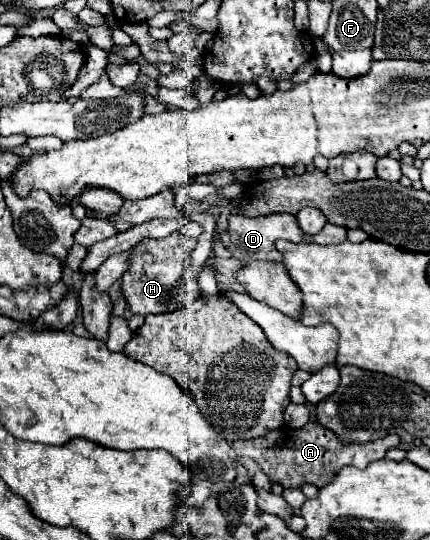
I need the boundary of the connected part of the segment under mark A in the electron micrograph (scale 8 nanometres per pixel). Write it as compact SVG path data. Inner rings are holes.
M307 422L303 428L297 430L283 426L259 438L237 440L233 442L233 450L237 452L237 456L247 456L257 460L257 464L269 476L269 480L281 484L283 488L301 488L303 484L315 484L317 488L323 488L333 480L333 476L343 466L365 468L369 462L385 458L385 452L393 446L399 446L399 442L401 442L399 436L387 436L363 446L361 444L343 446L341 440L333 432L323 428L319 422Z

